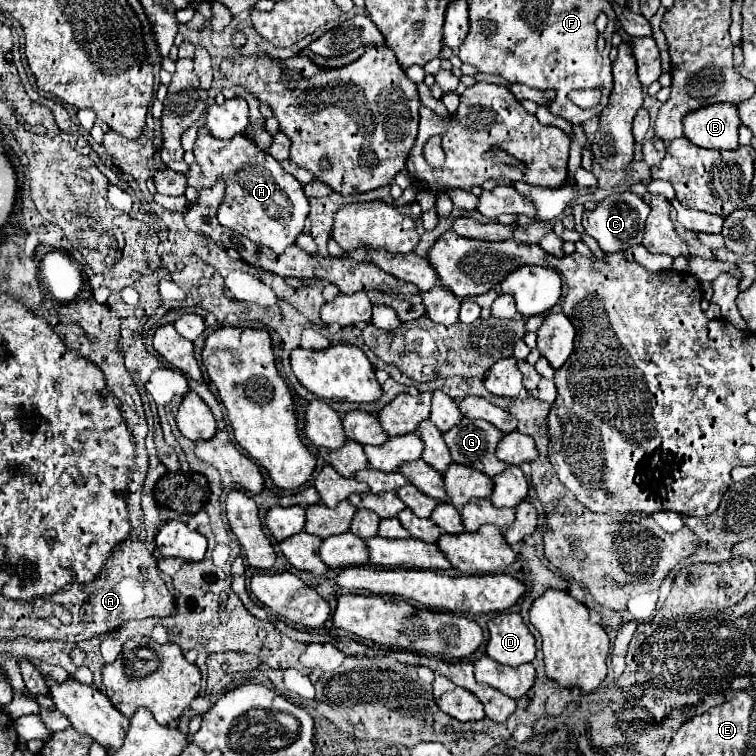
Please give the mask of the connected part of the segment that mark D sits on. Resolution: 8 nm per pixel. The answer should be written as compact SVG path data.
M501 613L487 623L487 655L503 665L529 663L535 657L535 637L519 613Z

